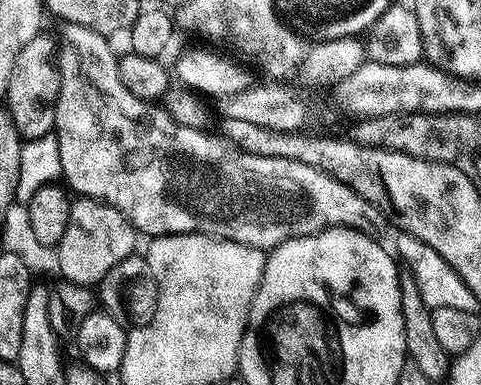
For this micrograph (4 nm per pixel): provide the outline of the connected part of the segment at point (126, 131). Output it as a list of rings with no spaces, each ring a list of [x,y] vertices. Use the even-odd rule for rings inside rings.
[[[63,22],[60,27],[59,34],[63,37],[64,44],[75,53],[75,67],[68,74],[65,74],[62,79],[62,89],[59,91],[59,99],[55,105],[55,128],[53,133],[55,139],[59,142],[59,151],[61,152],[62,181],[76,195],[85,198],[98,198],[101,202],[109,203],[113,208],[117,208],[117,212],[121,212],[131,221],[131,225],[135,227],[140,235],[209,234],[212,238],[227,238],[230,242],[249,244],[253,248],[264,252],[274,250],[285,240],[316,234],[326,230],[329,226],[347,226],[350,230],[359,230],[362,234],[378,235],[378,230],[382,228],[383,222],[385,223],[383,211],[378,210],[373,204],[369,204],[369,200],[357,196],[357,192],[353,192],[333,176],[329,176],[309,164],[301,164],[288,158],[253,156],[249,152],[241,152],[236,146],[224,141],[223,138],[213,134],[212,136],[206,134],[208,132],[206,129],[199,130],[177,125],[162,108],[148,104],[143,99],[133,96],[133,92],[129,92],[129,88],[125,88],[125,84],[121,84],[119,58],[117,54],[111,51],[111,46],[107,43],[110,42],[108,35],[93,32],[89,28],[79,25],[78,22]]]

